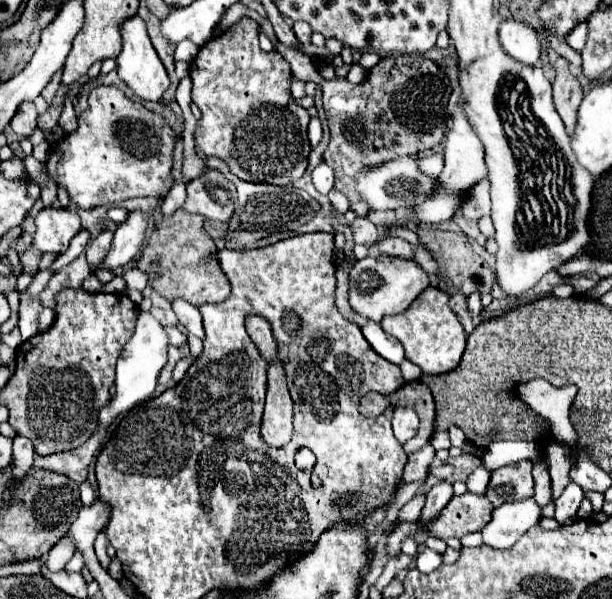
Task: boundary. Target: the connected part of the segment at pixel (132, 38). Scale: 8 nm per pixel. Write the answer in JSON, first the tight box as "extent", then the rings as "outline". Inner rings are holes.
{"extent":[117,16,169,102],"outline":[[[139,16],[129,18],[129,22],[125,22],[125,26],[121,26],[121,36],[123,36],[123,50],[117,56],[117,70],[119,70],[121,80],[125,80],[125,84],[137,96],[141,96],[143,100],[161,102],[163,100],[163,94],[169,88],[169,78],[167,78],[167,72],[165,72],[161,60],[157,58],[155,48],[151,46],[151,40],[147,36],[145,22]]]}

